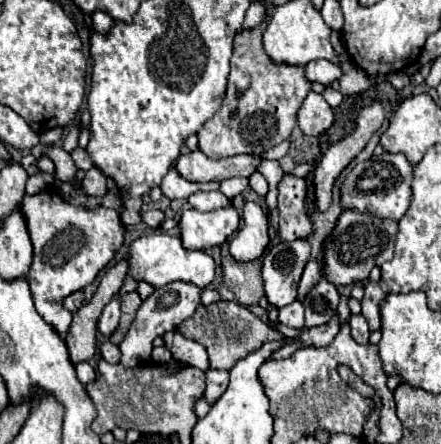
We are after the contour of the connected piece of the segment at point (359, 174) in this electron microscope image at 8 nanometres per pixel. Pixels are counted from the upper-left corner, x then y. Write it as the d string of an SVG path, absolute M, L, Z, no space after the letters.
M388 154L372 156L366 162L358 162L350 174L344 178L340 186L340 204L344 210L368 212L376 218L390 218L400 220L410 206L410 176L412 164L402 154Z

